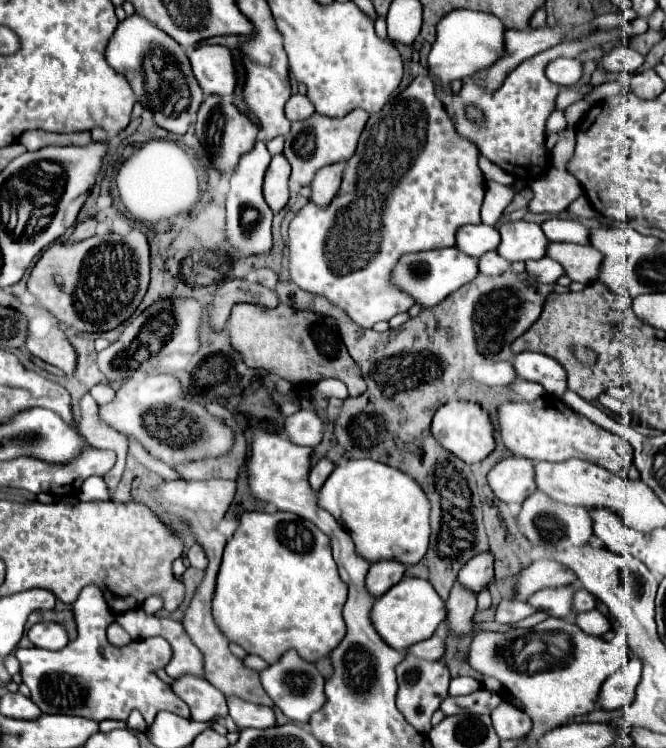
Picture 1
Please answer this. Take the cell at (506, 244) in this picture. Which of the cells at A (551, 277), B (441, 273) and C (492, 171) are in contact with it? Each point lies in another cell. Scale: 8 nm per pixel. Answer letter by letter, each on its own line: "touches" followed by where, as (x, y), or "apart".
A: touches (534, 259)
B: apart
C: apart

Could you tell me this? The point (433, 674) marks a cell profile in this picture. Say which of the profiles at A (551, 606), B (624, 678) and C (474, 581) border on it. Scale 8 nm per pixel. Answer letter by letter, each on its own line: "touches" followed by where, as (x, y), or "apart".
A: apart
B: apart
C: apart

